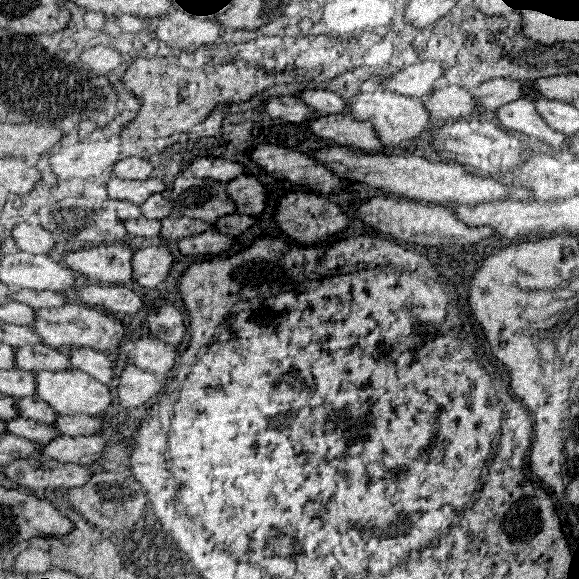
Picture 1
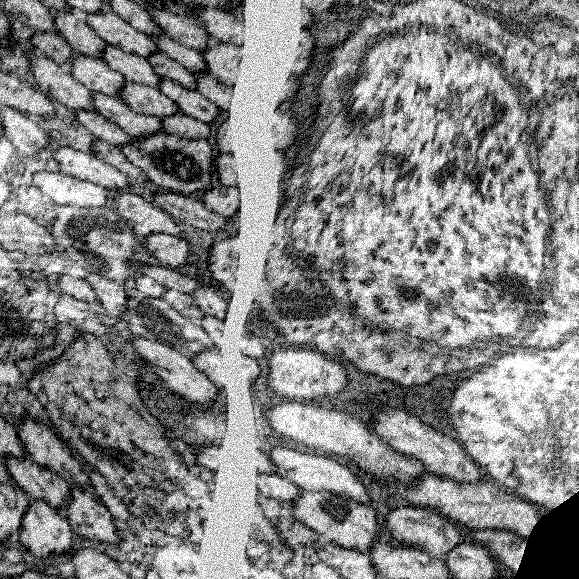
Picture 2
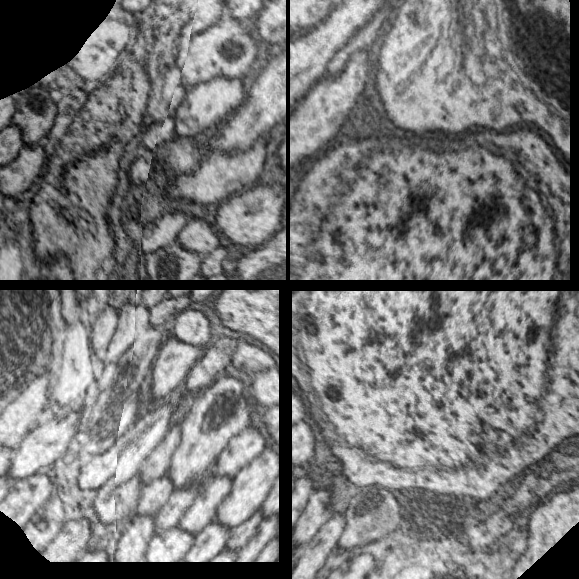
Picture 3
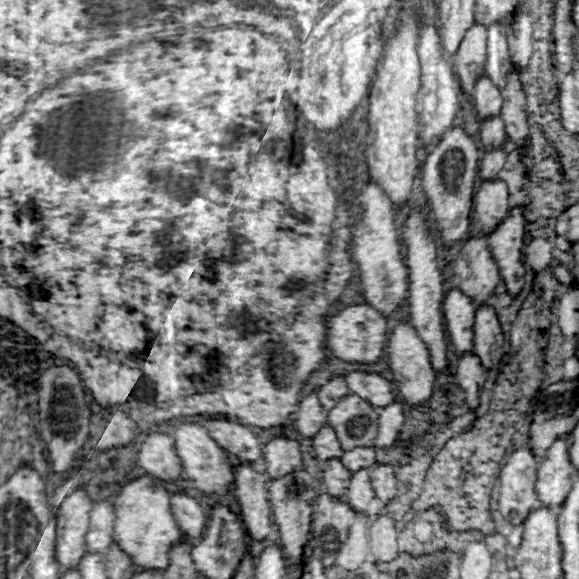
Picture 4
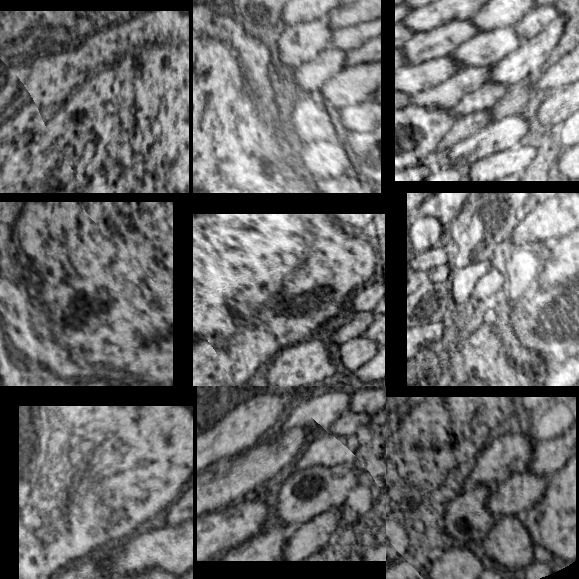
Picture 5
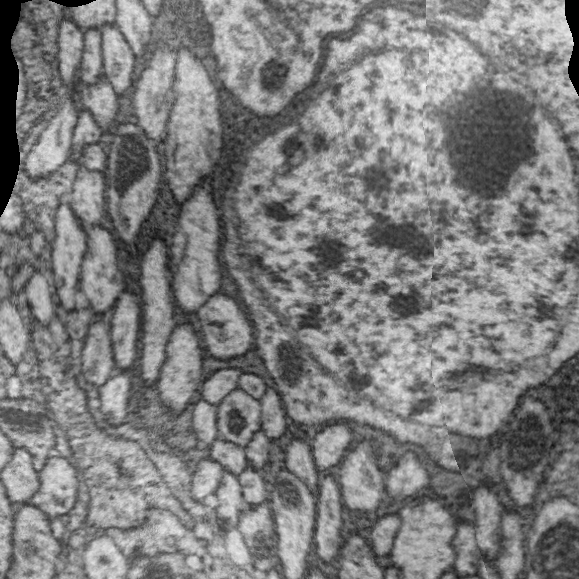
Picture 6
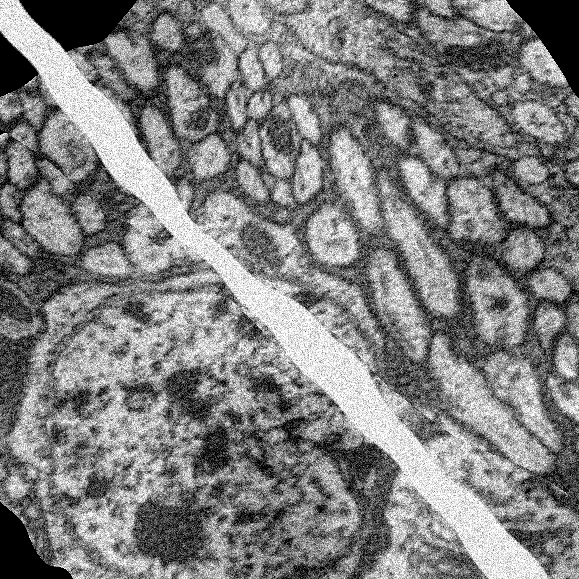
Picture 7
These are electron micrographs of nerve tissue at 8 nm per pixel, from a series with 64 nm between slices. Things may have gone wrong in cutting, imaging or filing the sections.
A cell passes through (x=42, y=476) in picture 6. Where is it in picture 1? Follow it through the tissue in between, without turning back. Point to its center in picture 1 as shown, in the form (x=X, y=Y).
(x=179, y=30)

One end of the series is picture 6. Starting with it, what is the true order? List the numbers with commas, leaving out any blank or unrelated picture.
6, 4, 7, 1, 3, 5, 2

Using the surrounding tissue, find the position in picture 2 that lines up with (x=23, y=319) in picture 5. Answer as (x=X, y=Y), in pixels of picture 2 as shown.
(x=578, y=295)

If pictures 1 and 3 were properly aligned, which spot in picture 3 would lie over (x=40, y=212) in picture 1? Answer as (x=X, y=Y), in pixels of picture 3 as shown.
(x=79, y=454)

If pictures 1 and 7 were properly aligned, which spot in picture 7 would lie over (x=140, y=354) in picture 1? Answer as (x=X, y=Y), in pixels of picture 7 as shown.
(x=143, y=252)

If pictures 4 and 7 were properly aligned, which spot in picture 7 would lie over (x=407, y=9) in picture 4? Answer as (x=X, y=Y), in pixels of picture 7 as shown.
(x=534, y=463)

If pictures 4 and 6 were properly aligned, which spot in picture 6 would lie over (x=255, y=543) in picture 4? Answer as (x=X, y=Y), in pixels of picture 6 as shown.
(x=329, y=551)

